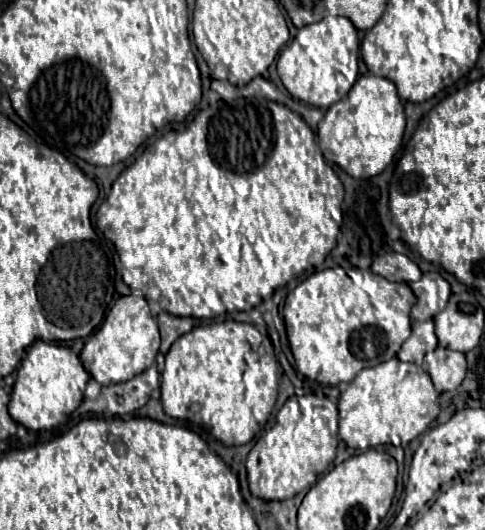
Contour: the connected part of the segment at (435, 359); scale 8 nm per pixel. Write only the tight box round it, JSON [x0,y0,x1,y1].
[425,347,467,393]

